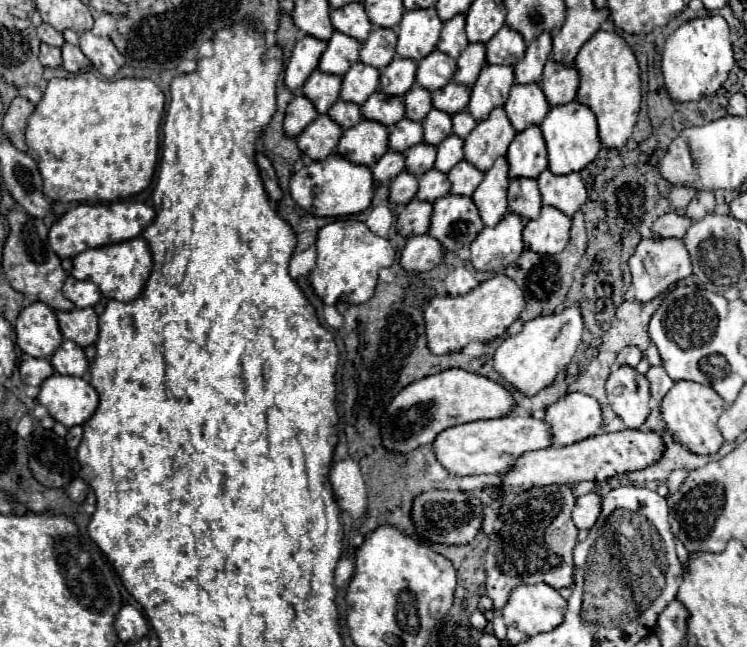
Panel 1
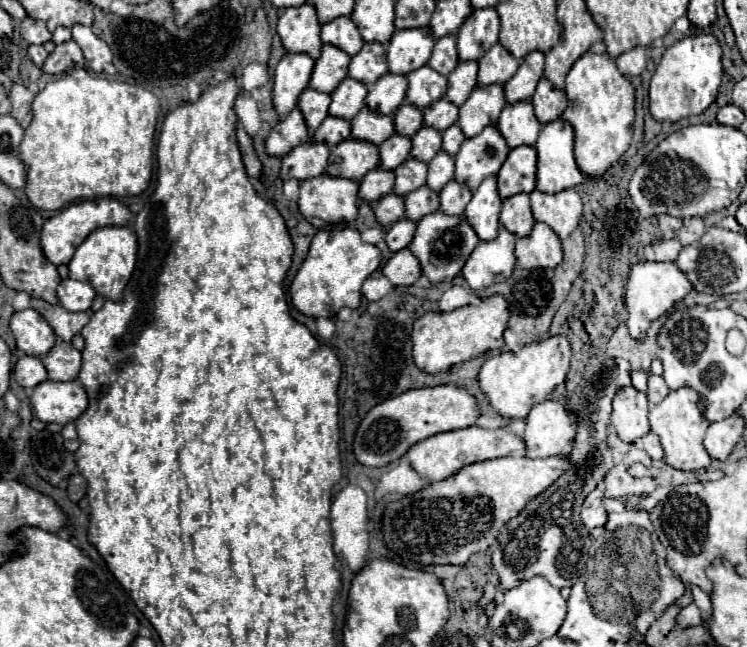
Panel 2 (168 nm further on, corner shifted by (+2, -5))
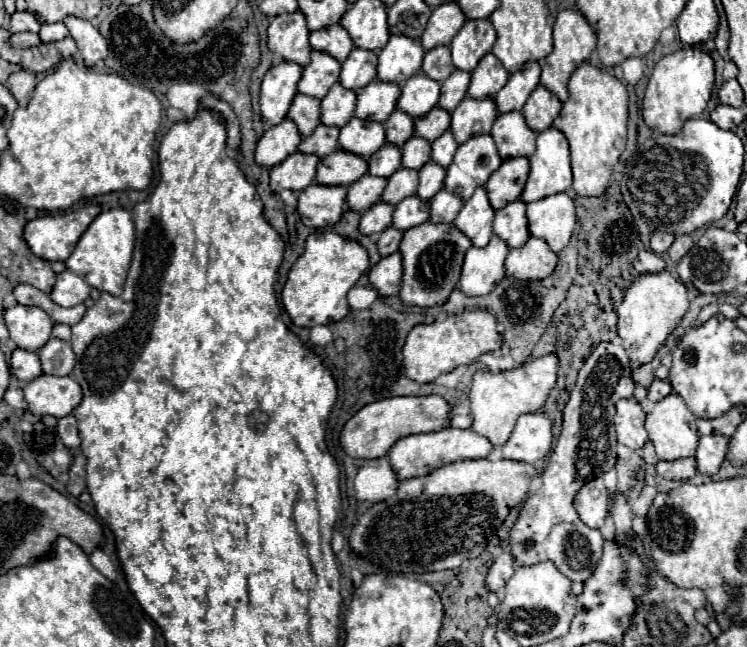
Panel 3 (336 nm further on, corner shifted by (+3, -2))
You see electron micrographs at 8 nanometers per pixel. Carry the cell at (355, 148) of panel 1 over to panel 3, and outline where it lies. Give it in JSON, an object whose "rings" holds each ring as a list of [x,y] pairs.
{"rings":[[[338,149],[332,155],[320,159],[316,183],[328,185],[328,187],[336,187],[336,185],[348,187],[356,179],[366,175],[366,171],[368,171],[368,163],[362,157]]]}

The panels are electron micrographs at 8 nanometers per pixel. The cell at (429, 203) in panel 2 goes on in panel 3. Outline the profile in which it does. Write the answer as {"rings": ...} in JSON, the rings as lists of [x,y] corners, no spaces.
{"rings":[[[412,195],[394,207],[392,227],[400,227],[400,231],[406,231],[420,223],[426,223],[428,217],[430,217],[430,203]]]}

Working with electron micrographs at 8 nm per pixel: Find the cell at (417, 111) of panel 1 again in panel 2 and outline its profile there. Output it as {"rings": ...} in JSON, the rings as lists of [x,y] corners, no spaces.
{"rings":[[[405,102],[397,108],[393,120],[395,120],[395,132],[397,134],[413,136],[423,126],[423,112],[421,112],[421,108]]]}

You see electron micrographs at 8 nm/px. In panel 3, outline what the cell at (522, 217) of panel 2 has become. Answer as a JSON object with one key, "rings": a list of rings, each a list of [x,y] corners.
{"rings":[[[516,199],[504,209],[496,211],[494,235],[500,237],[508,245],[508,249],[522,247],[528,241],[530,231],[526,219],[526,203],[522,199]]]}

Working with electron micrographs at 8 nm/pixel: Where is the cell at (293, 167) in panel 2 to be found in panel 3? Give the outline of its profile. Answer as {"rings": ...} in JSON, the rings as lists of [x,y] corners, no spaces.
{"rings":[[[300,151],[292,153],[284,163],[270,169],[270,189],[274,193],[280,193],[284,189],[302,191],[304,187],[312,185],[316,177],[316,165],[316,155],[306,155]]]}

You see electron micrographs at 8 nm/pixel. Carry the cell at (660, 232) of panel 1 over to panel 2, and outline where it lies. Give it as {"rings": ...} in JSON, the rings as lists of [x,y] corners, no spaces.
{"rings":[[[677,238],[671,240],[657,240],[651,242],[649,246],[645,246],[645,260],[653,260],[653,262],[673,262],[677,258],[681,250],[681,242],[677,242]]]}

